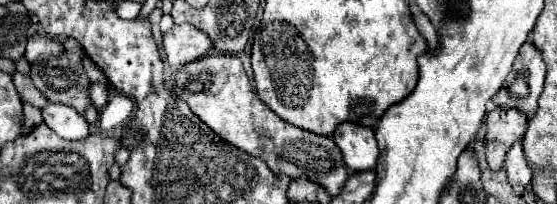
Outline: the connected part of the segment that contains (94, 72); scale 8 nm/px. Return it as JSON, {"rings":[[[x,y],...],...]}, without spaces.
{"rings":[[[86,56],[82,58],[82,64],[84,64],[84,70],[88,72],[88,78],[90,78],[92,82],[96,82],[96,84],[108,84],[104,72],[102,72],[98,66],[94,66]]]}

